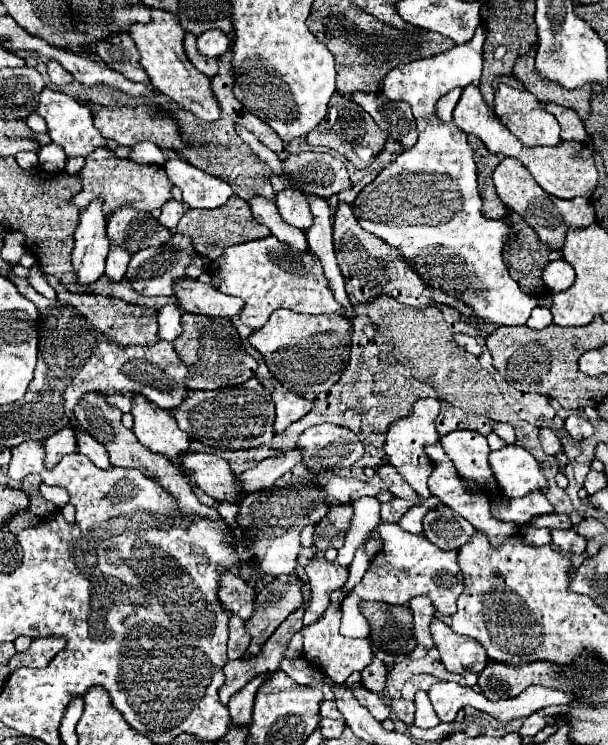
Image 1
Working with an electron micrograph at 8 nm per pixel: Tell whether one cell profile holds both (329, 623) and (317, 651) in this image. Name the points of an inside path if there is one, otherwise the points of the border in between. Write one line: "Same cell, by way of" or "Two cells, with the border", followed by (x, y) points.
Same cell, by way of (327, 637)

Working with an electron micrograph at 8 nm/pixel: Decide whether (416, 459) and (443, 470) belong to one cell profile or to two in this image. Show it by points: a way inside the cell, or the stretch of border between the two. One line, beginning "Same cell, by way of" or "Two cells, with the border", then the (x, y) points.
Two cells, with the border (430, 495), (428, 478), (432, 473), (432, 463), (428, 462), (424, 448), (427, 445), (434, 445), (440, 442)

